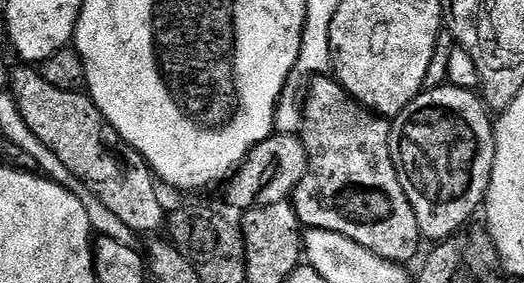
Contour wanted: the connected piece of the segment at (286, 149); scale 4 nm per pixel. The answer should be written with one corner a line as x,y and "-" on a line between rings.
275,132
260,144
256,144
256,148
252,148
250,155
234,171
225,187
226,198
238,212
252,210
256,206
285,202
306,175
309,159
306,155
306,146
298,134

